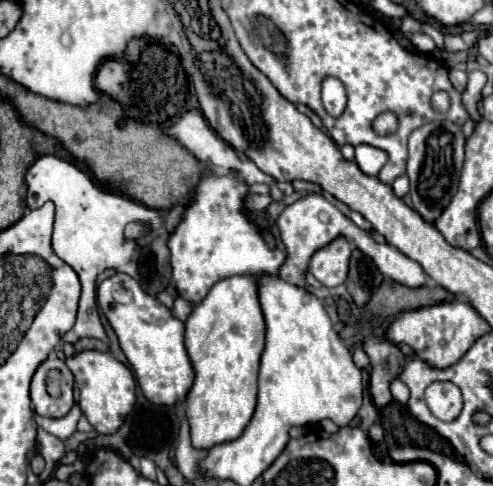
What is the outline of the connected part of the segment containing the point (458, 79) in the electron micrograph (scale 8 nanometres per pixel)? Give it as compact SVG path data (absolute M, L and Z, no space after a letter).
M450 69L450 81L452 81L454 89L462 93L462 91L466 89L466 81L468 81L468 77L466 77L466 73L464 73L464 71L456 71L456 69Z

